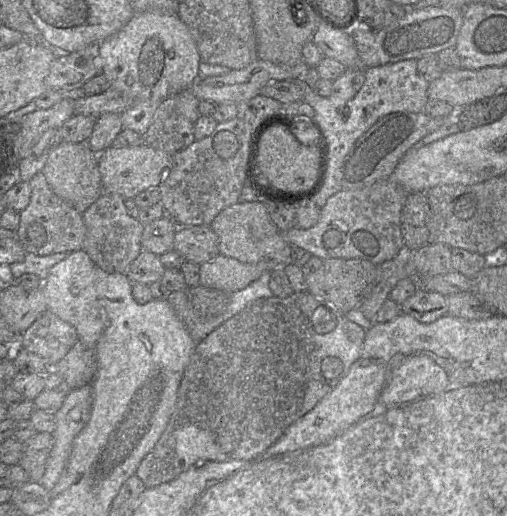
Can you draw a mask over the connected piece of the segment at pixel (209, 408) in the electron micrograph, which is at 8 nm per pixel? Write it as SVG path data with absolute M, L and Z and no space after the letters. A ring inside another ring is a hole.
M309 291L294 292L285 298L272 296L251 302L240 313L224 322L196 344L190 361L184 370L178 389L177 402L169 423L154 448L141 461L136 475L142 480L146 488L152 488L174 480L182 472L191 467L203 466L205 462L224 462L230 460L254 461L259 459L293 423L312 410L347 375L353 363L362 354L366 332L367 330L350 321L344 313L312 295Z

